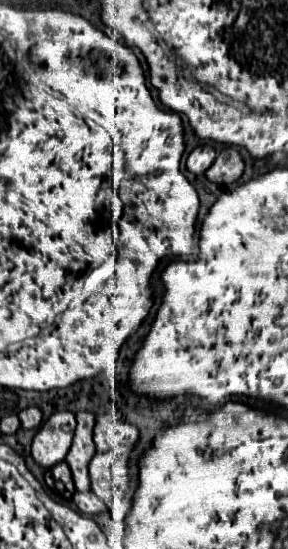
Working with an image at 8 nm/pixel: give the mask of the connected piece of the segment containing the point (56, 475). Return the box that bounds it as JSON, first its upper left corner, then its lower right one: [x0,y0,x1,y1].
[44,461,76,500]

